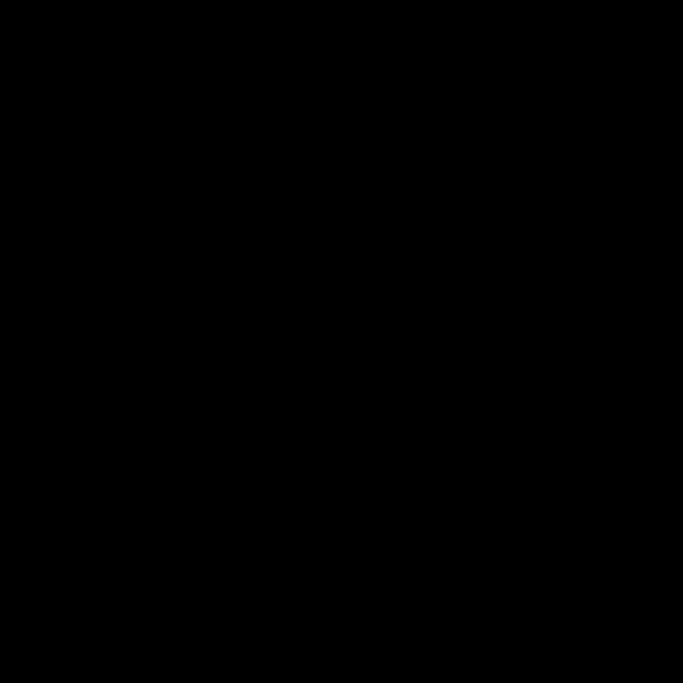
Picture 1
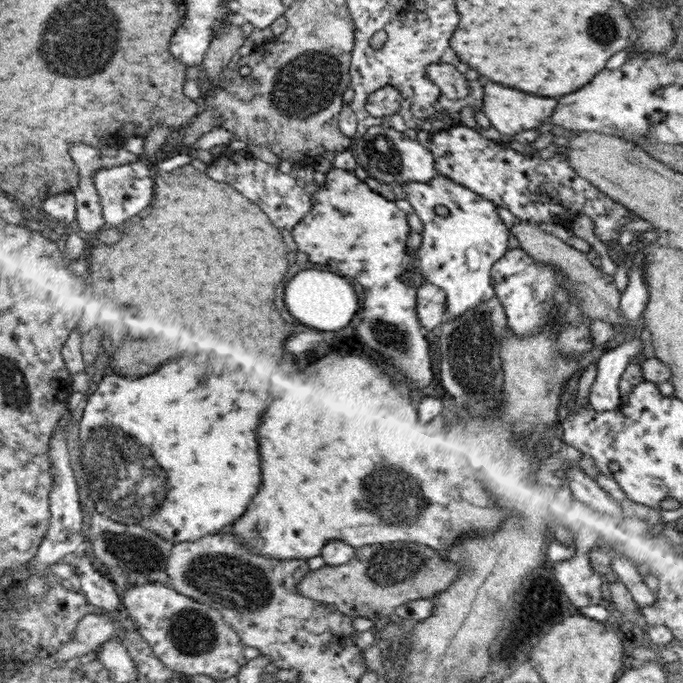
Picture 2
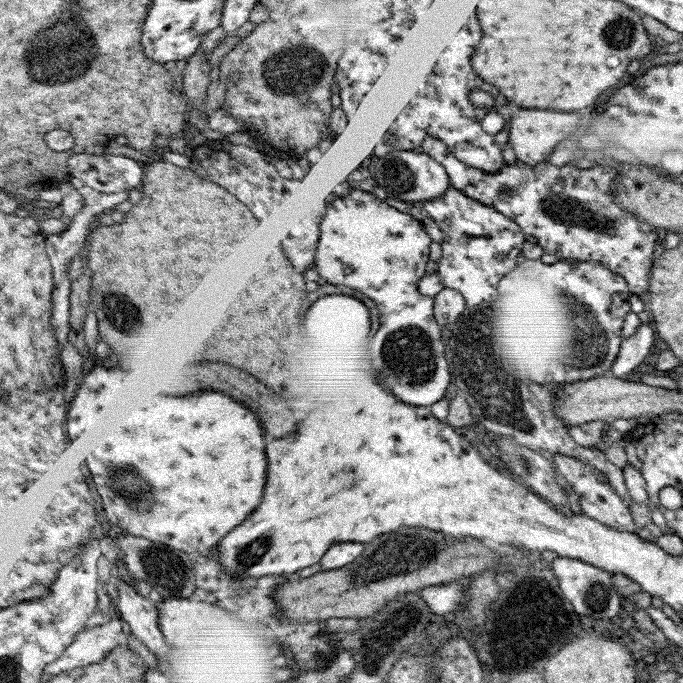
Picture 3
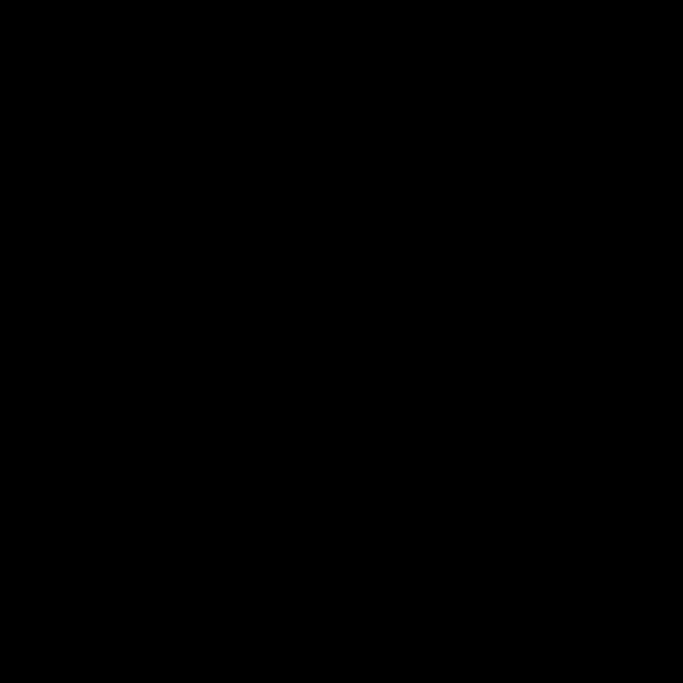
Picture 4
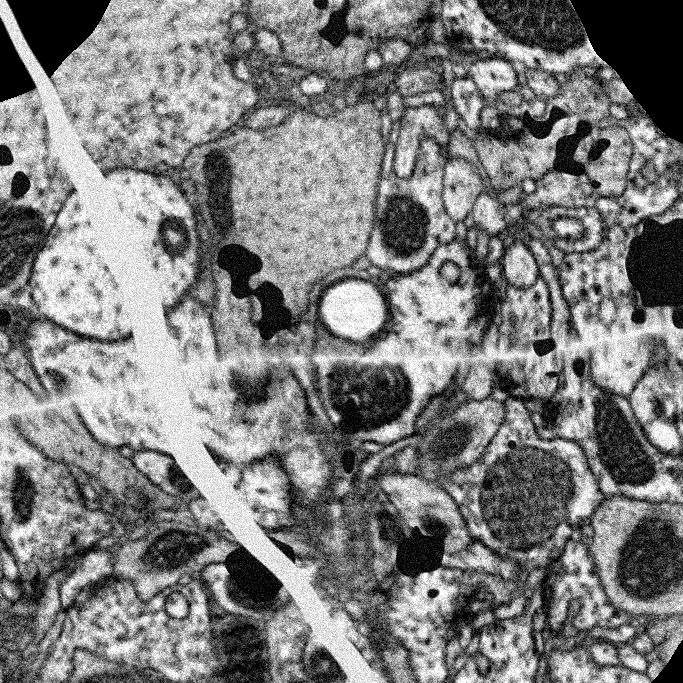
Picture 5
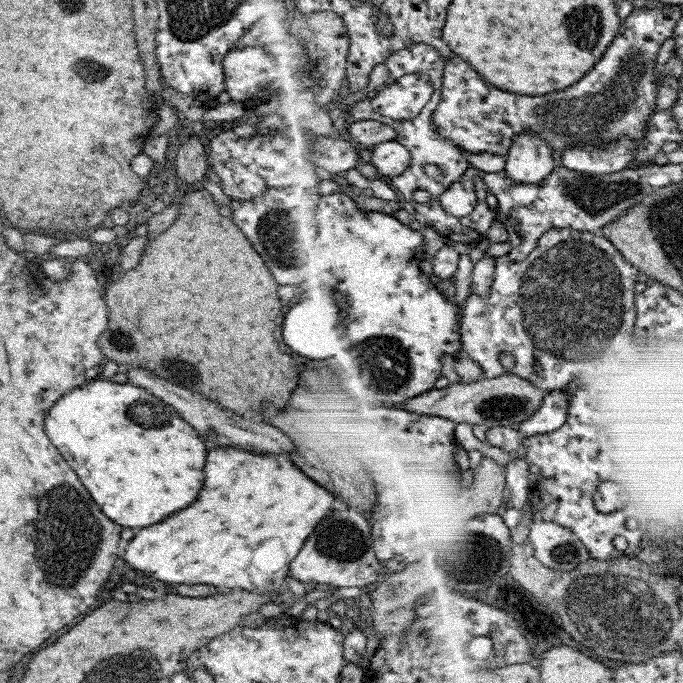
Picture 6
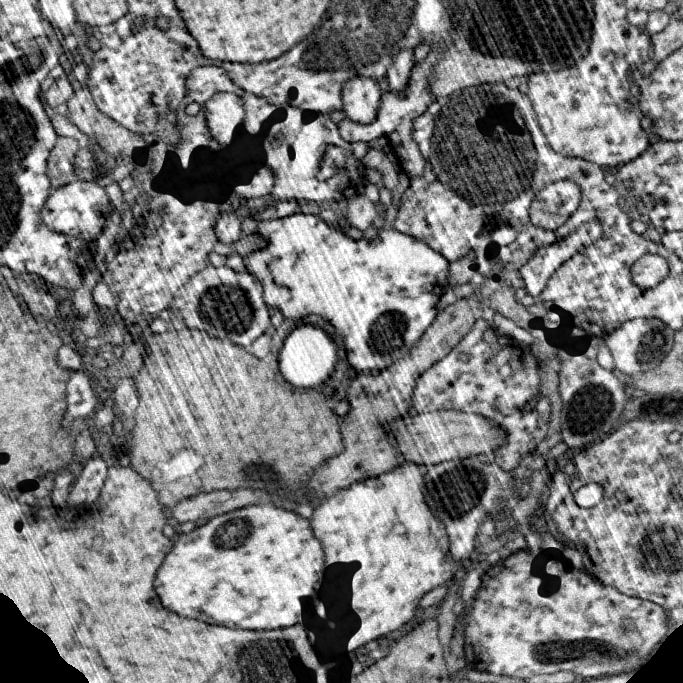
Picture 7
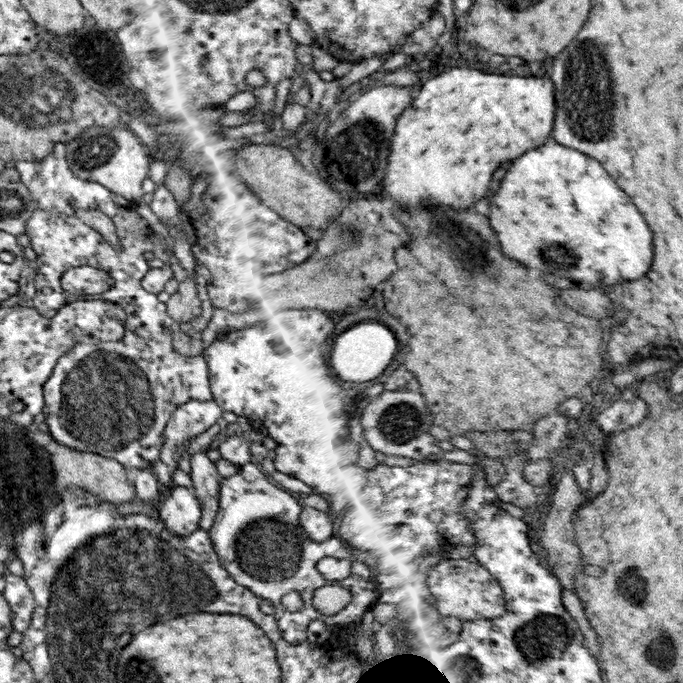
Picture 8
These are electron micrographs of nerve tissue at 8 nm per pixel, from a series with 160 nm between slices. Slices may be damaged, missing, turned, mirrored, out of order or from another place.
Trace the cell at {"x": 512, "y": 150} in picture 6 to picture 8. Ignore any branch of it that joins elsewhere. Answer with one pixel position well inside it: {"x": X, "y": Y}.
{"x": 182, "y": 513}

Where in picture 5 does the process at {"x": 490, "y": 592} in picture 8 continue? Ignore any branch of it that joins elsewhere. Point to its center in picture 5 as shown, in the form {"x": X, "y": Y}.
{"x": 490, "y": 78}

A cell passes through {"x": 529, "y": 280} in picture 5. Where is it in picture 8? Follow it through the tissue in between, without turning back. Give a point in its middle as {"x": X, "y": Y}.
{"x": 317, "y": 527}

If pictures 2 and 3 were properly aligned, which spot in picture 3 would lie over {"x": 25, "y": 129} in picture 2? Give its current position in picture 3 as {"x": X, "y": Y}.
{"x": 9, "y": 126}

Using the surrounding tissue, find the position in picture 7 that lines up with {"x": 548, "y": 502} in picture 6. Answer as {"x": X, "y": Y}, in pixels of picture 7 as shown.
{"x": 608, "y": 317}

